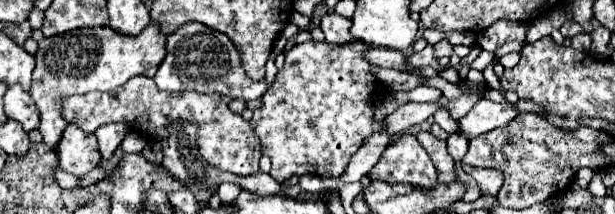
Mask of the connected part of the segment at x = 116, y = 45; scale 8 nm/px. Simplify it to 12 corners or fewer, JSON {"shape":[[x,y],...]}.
{"shape":[[108,26],[42,38],[30,96],[52,148],[74,94],[158,66],[166,36]]}

